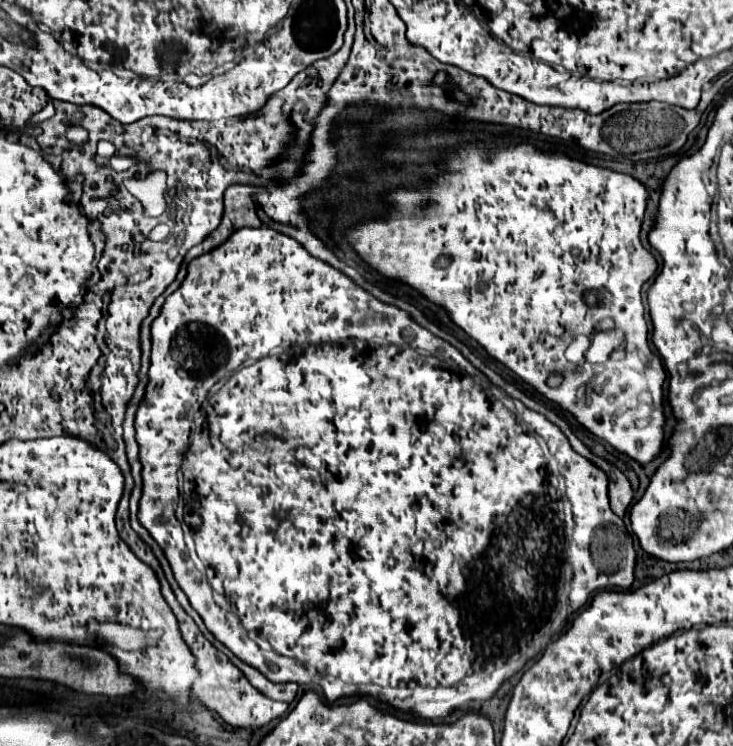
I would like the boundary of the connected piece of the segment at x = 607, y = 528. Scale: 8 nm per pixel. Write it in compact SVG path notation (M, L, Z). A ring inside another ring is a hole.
M249 227L239 229L225 243L211 249L209 253L195 257L189 263L185 281L173 295L165 299L159 317L151 325L151 365L147 373L149 383L145 387L145 401L139 403L135 413L135 439L139 443L139 461L143 467L143 495L139 501L137 519L163 549L175 581L179 583L191 607L199 613L205 627L215 635L217 641L229 647L245 663L265 673L265 677L273 683L293 681L299 685L313 685L315 689L319 685L319 689L329 701L349 695L371 695L379 701L389 703L395 709L411 711L421 719L444 718L451 715L457 707L461 707L461 703L467 705L471 701L485 701L493 697L505 679L521 671L529 659L535 659L535 655L543 651L543 647L549 643L549 637L561 633L561 629L567 625L569 615L581 609L591 593L599 589L631 587L637 553L633 547L633 537L627 533L623 519L617 517L609 507L607 475L591 461L575 453L557 425L547 421L541 413L527 409L523 403L509 399L499 389L491 389L491 383L485 375L483 383L477 383L477 375L479 371L447 341L419 327L405 311L377 301L373 295L357 287L349 277L345 277L331 265L311 257L297 241L285 237L279 231ZM191 423L195 431L189 445ZM221 449L229 451L227 455L223 455L223 463L227 465L225 473L229 475L227 481L231 481L231 491L223 493L221 501L225 501L225 495L229 497L229 501L227 505L219 505L219 509L223 511L219 513L221 517L215 517L217 505L213 503L213 499L217 463L221 463ZM179 467L183 469L185 477L185 523L191 527L197 555L207 567L205 575L195 569L181 535L181 525L175 517L175 509L180 499L177 479ZM565 502L571 503L575 521L573 533L567 537L565 517L569 513L565 509L569 509L569 505ZM497 513L501 525L505 523L505 533L497 533ZM567 593L569 615L565 617ZM527 635L533 635L533 641L527 641ZM417 687L433 689L433 701L403 701Z

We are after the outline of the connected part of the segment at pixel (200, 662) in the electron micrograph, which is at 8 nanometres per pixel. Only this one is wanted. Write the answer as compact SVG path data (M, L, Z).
M137 539L137 545L129 545L133 549L133 553L137 553L137 557L141 557L141 561L145 561L147 565L151 565L151 569L157 573L159 577L159 583L161 583L161 593L167 601L167 605L171 607L171 611L175 613L177 617L177 623L179 623L179 631L181 631L181 637L183 641L189 645L189 651L193 653L195 657L195 665L197 665L197 671L199 671L199 681L193 683L193 701L199 701L201 705L205 705L207 709L215 711L221 715L221 719L225 719L229 725L233 727L247 727L247 729L257 729L257 727L263 727L267 725L269 721L281 717L285 711L287 711L287 703L281 703L281 701L273 701L269 697L265 697L263 693L259 693L253 685L249 685L249 681L243 677L243 673L229 661L229 657L221 651L217 651L205 637L203 633L197 629L195 621L181 609L181 605L177 603L167 579L163 577L163 571L155 559L155 555L151 553L151 549L147 545L141 545L141 541Z

